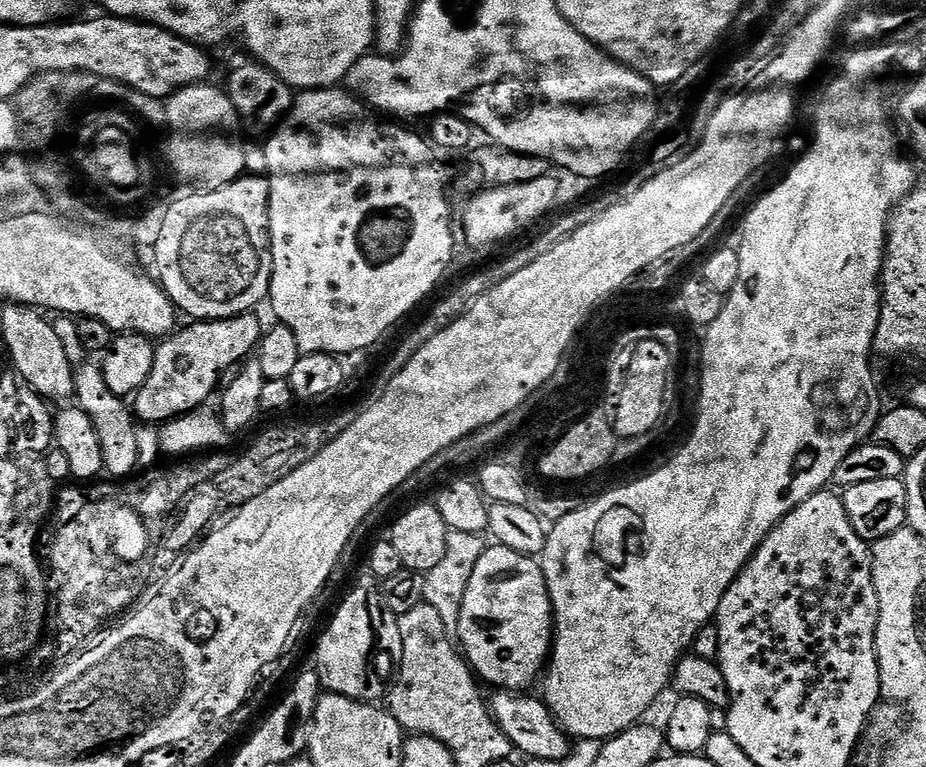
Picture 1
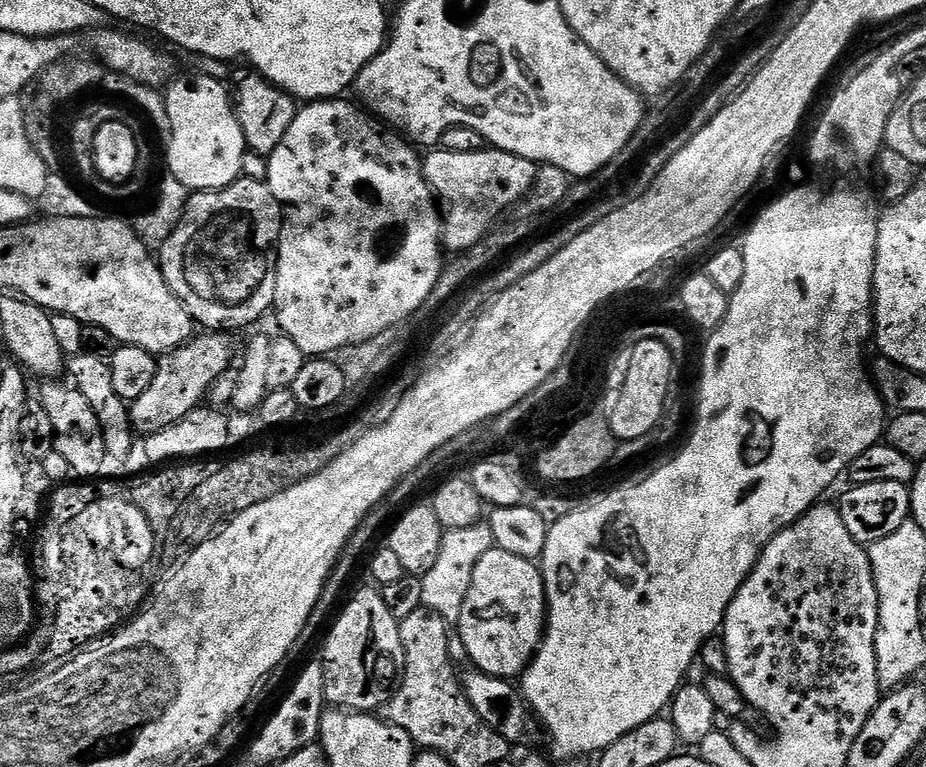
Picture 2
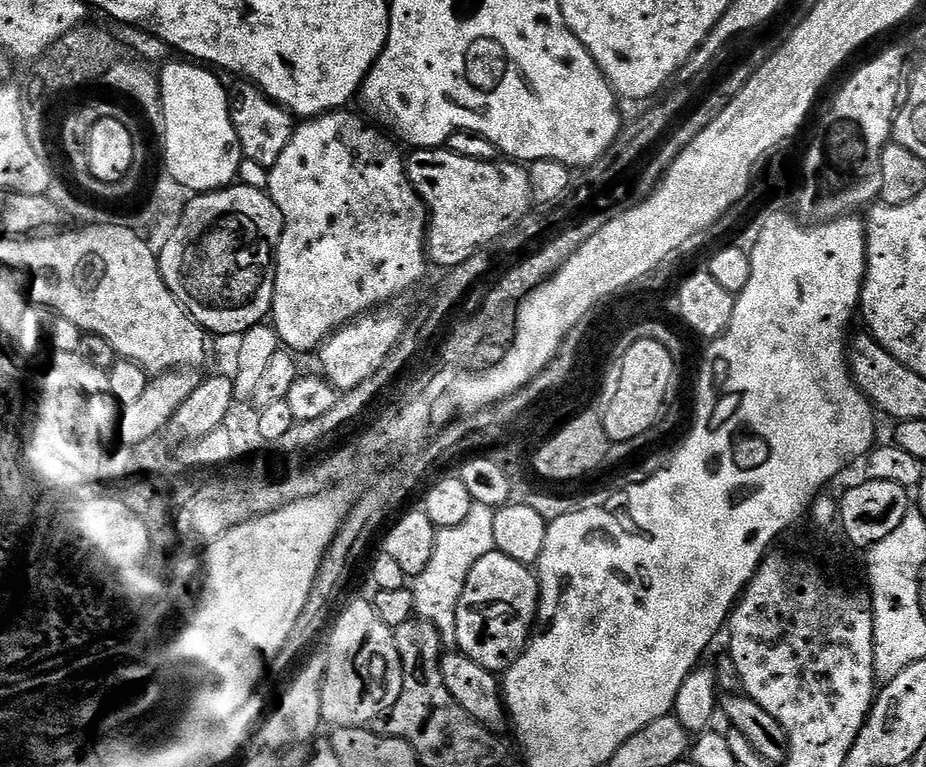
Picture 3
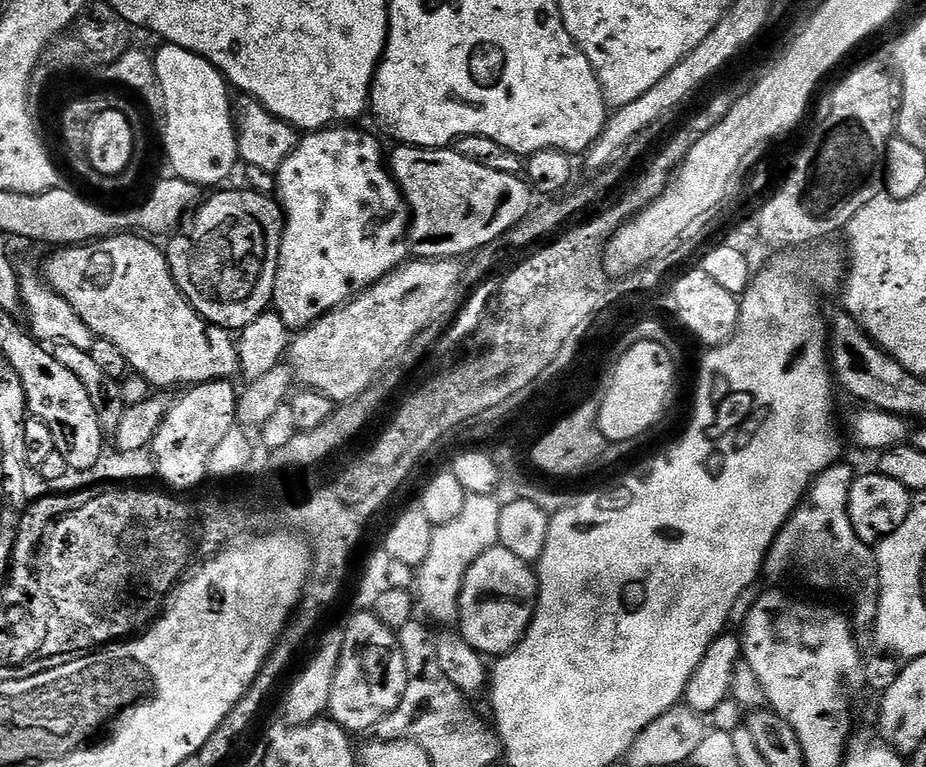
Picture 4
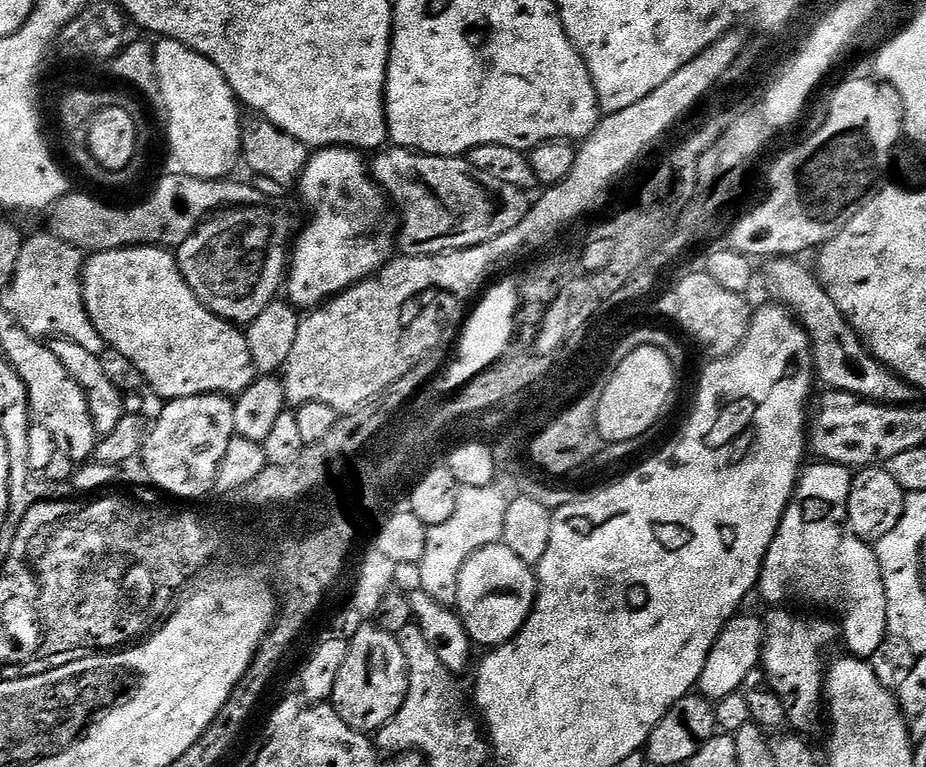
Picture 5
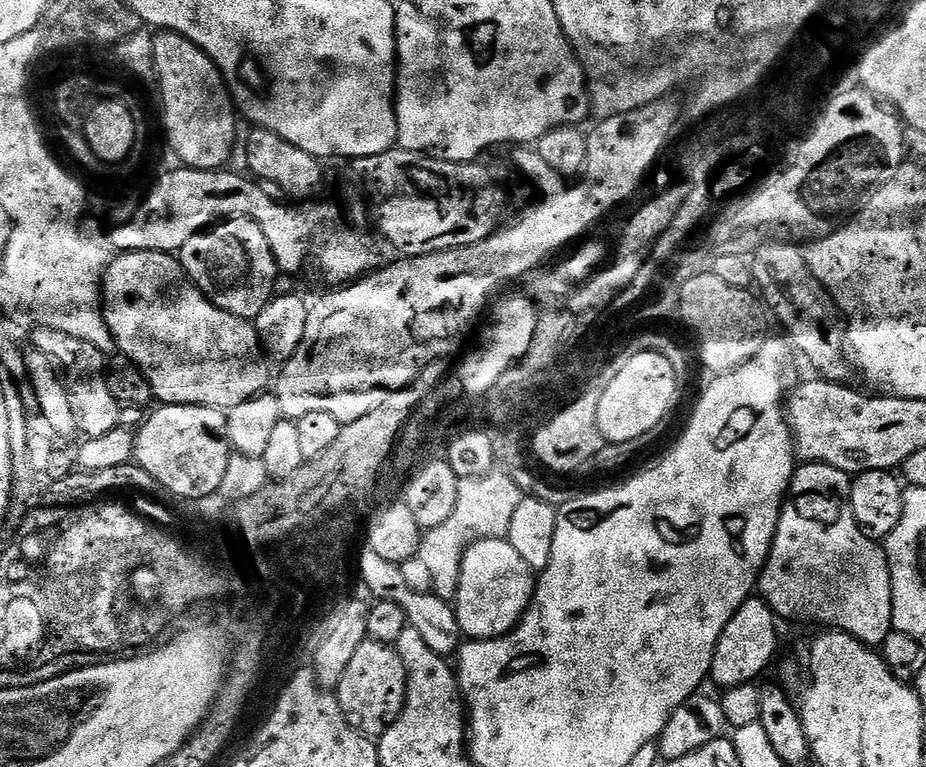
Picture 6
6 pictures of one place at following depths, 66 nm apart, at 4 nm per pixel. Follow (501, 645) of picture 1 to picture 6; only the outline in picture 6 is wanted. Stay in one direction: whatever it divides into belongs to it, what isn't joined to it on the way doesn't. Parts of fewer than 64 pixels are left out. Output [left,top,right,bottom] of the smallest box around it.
[454,539,534,640]

